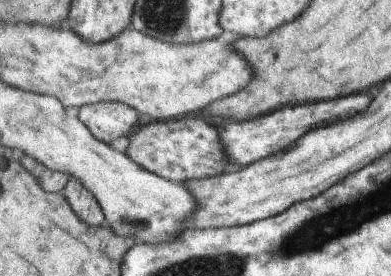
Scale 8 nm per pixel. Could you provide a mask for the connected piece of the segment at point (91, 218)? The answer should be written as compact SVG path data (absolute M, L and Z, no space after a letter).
M70 179L68 187L62 191L68 199L68 203L72 205L72 209L76 211L76 215L80 215L80 219L92 227L104 227L108 225L104 207L98 203L96 195L84 187L82 181L78 179Z

